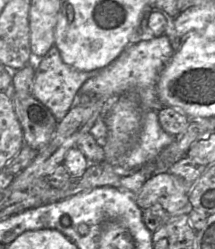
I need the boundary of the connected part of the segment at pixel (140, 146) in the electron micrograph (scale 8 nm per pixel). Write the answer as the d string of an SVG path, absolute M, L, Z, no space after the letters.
M166 35L141 40L136 44L128 44L123 52L108 66L96 69L100 70L98 75L89 78L77 91L76 97L79 97L81 93L92 94L95 101L102 101L103 103L101 112L90 130L90 133L103 147L108 133L106 119L117 99L119 97L136 99L138 103L139 127L124 143L117 164L111 165L121 166L123 169L136 168L152 160L162 149L173 142L176 135L166 133L158 122L158 112L164 105L159 100L156 89L160 73L173 53L170 39Z

